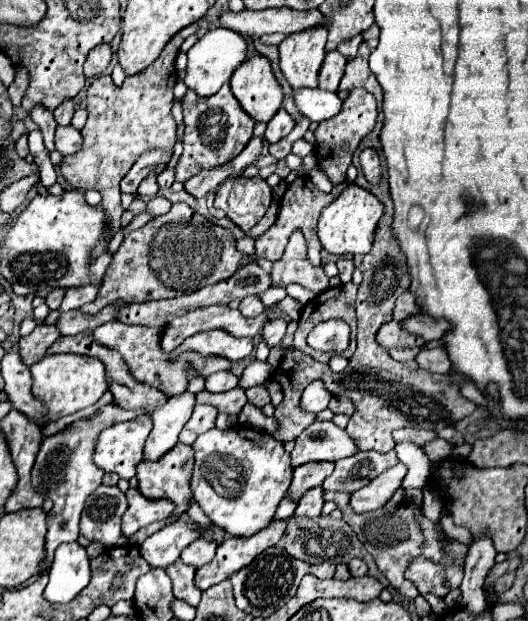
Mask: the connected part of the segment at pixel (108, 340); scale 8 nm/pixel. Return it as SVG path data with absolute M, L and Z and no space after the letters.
M106 322L94 330L94 340L110 350L116 350L122 354L132 378L136 382L154 386L171 397L187 390L188 378L186 378L186 364L190 364L194 370L198 370L204 378L212 373L223 370L230 370L232 362L223 357L202 357L194 351L186 351L175 360L170 360L170 354L162 350L160 336L164 328L150 328L150 326L136 326L136 324L124 324L124 322Z

